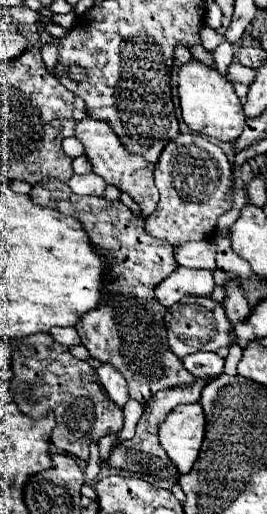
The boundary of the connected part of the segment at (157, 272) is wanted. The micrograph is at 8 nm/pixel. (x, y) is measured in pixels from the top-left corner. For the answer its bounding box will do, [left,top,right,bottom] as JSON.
[29,179,195,405]

